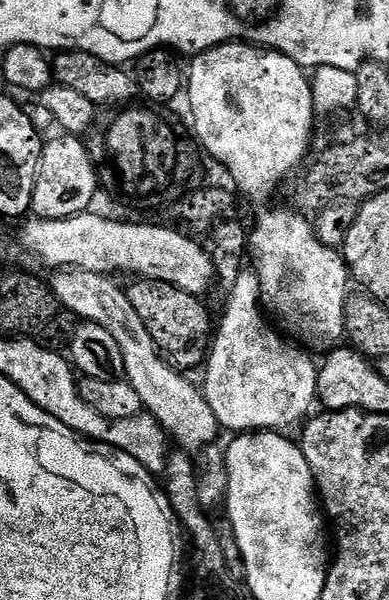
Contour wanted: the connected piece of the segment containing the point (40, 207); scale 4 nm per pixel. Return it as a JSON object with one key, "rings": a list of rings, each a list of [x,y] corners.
{"rings":[[[59,134],[56,140],[47,140],[43,146],[43,153],[39,159],[39,169],[35,179],[35,189],[33,190],[33,202],[31,212],[40,220],[64,220],[70,216],[75,216],[78,212],[88,211],[95,200],[95,191],[100,191],[99,174],[95,171],[95,163],[91,161],[91,154],[88,145],[83,145],[84,141],[77,136]]]}

